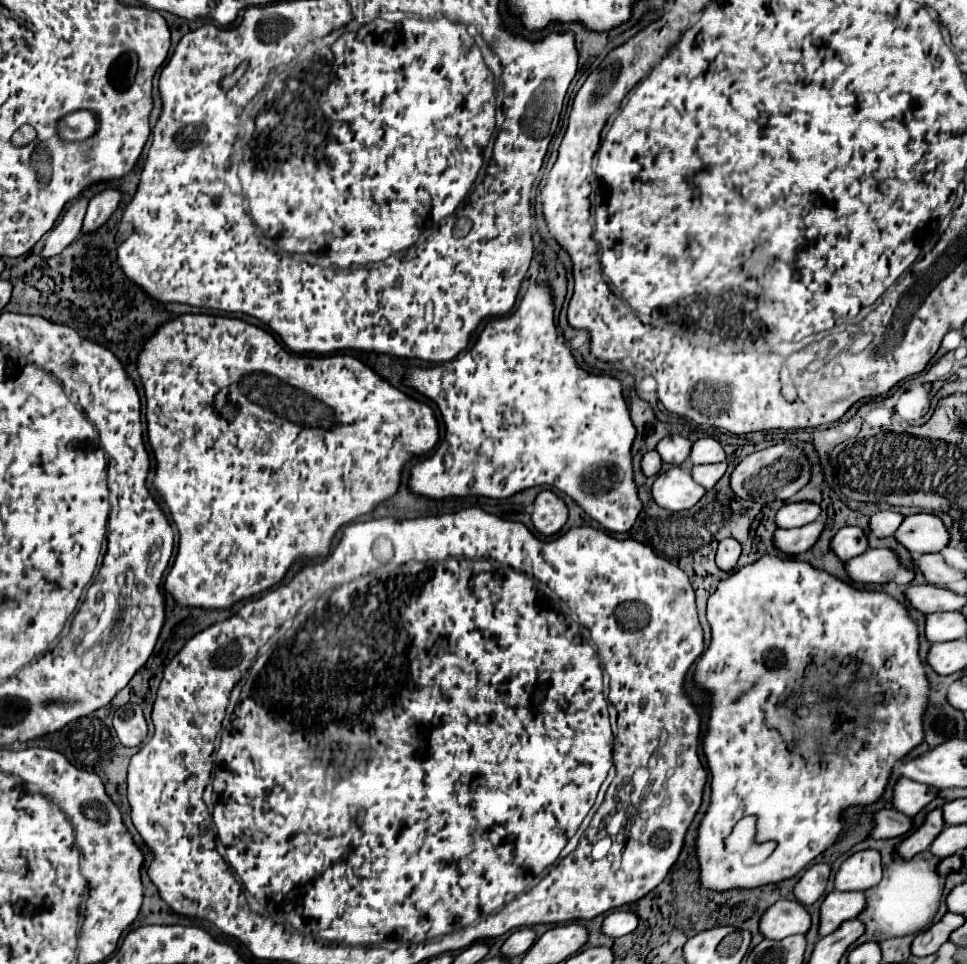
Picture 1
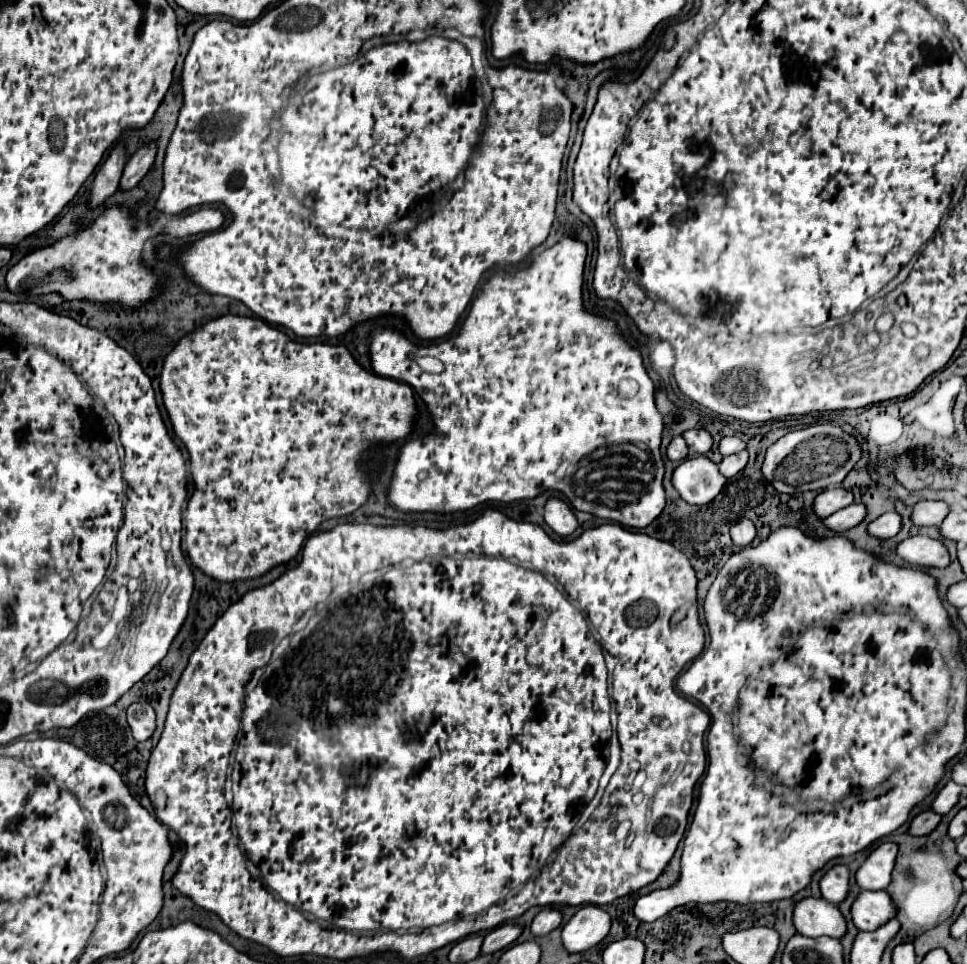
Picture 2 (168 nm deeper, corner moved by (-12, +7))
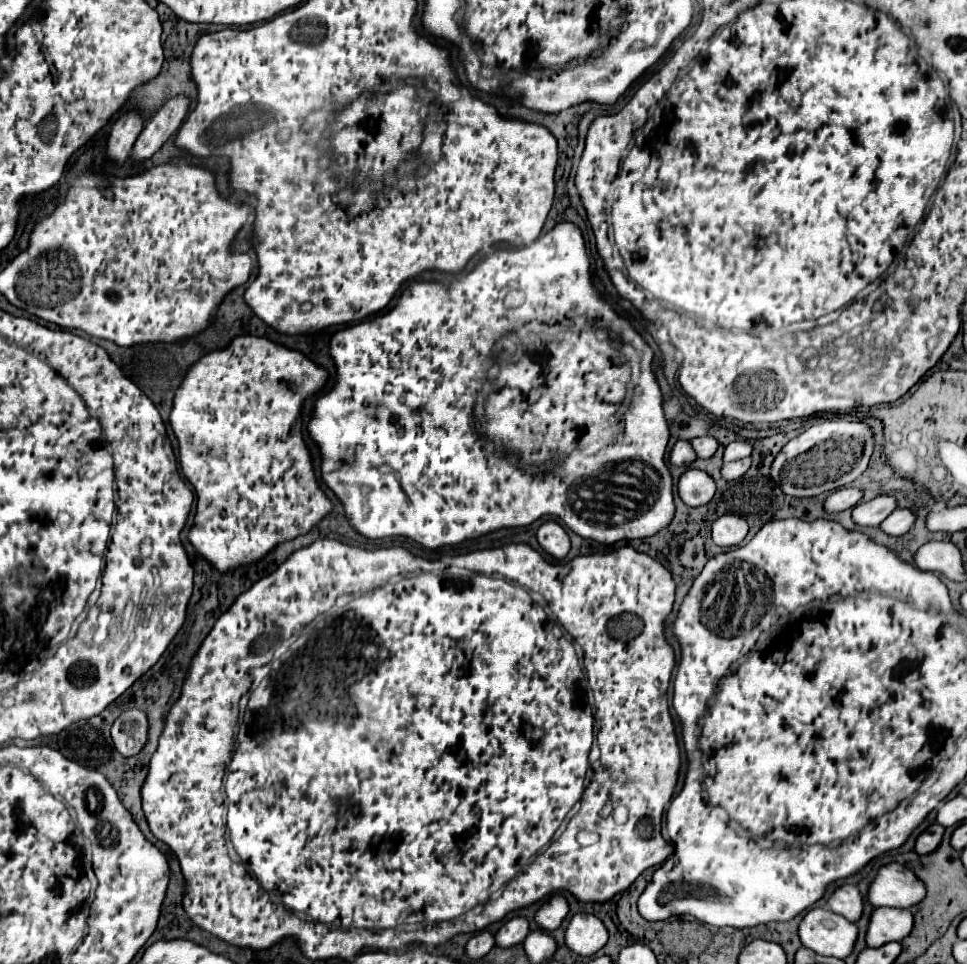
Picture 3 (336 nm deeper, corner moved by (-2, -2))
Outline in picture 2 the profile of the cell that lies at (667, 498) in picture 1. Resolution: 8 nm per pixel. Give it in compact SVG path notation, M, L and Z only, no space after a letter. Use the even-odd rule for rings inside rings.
M705 456L685 458L671 476L673 488L689 504L709 504L723 488L725 478Z

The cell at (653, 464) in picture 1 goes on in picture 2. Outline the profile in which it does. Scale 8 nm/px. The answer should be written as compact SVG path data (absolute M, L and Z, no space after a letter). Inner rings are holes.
M677 436L677 438L673 438L669 442L669 446L667 446L667 458L669 460L681 462L681 460L687 458L687 454L689 454L689 450L687 450L687 444L685 444L685 440L681 436Z

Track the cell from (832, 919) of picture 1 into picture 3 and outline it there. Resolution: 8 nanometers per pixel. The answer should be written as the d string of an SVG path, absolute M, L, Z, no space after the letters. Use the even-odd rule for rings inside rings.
M877 907L869 929L867 929L867 945L883 947L891 941L903 941L913 929L913 913L907 909L887 909Z

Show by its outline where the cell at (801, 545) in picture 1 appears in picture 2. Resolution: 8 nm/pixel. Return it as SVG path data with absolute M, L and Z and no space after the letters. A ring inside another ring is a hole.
M851 504L847 508L841 508L841 510L833 512L831 516L827 516L825 520L821 520L821 524L831 532L841 534L841 532L857 526L863 520L863 516L865 516L865 506Z

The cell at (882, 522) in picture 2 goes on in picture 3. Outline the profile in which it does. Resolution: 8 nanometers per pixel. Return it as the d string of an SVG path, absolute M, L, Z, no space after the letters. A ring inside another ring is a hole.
M897 509L895 513L891 513L891 517L887 517L887 521L883 521L881 529L889 535L905 535L913 523L917 519L917 513L913 509Z

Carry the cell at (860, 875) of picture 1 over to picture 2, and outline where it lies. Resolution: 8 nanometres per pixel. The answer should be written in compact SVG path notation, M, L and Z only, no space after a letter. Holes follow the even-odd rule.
M883 842L877 846L855 874L855 882L861 890L885 890L891 882L891 870L897 856L895 842Z

